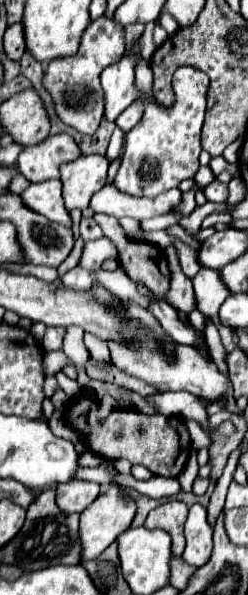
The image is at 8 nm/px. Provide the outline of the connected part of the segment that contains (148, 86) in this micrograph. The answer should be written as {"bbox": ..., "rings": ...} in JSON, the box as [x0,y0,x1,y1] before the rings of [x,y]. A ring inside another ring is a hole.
{"bbox":[113,59,209,197],"rings":[[[141,59],[135,73],[135,89],[139,91],[139,103],[145,107],[141,121],[127,131],[125,153],[121,167],[113,179],[113,185],[135,197],[157,197],[185,179],[193,179],[199,169],[202,152],[201,127],[207,107],[209,77],[195,67],[179,67],[175,73],[175,101],[171,107],[163,107],[155,101],[152,89],[153,71],[149,61]]]}

